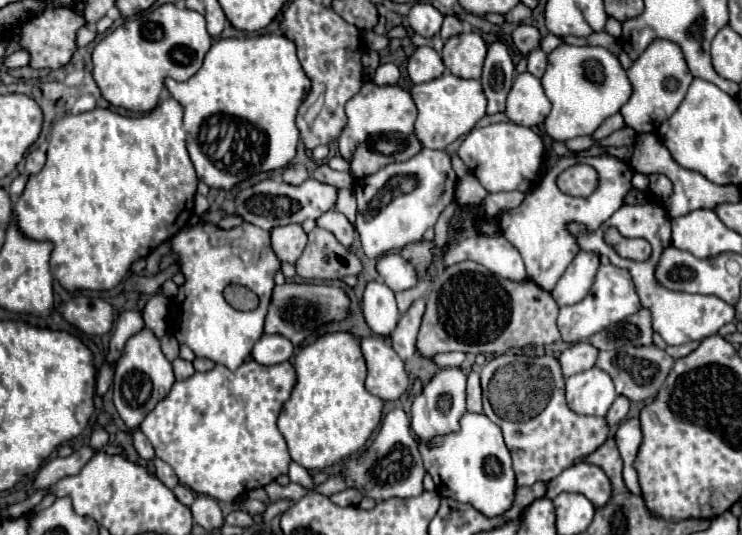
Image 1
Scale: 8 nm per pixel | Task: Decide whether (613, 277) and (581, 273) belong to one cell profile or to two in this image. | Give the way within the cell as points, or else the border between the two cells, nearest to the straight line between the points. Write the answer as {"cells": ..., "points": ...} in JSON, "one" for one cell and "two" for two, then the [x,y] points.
{"cells":"two","points":[[559,307],[574,305],[578,302],[581,302],[588,295],[591,285],[595,280],[598,268],[602,264]]}

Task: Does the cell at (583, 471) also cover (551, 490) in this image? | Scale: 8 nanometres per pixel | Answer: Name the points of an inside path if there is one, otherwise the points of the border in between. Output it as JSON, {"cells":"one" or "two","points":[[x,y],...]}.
{"cells":"one","points":[[567,479]]}

